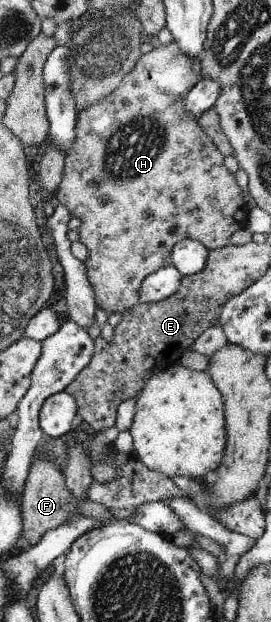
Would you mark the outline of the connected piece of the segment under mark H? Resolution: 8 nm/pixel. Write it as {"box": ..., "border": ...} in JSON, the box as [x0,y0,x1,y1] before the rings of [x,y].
{"box":[55,41,249,316],"border":[[[176,41],[168,45],[155,44],[155,48],[146,53],[134,67],[133,72],[128,73],[125,81],[114,93],[104,97],[102,101],[93,103],[88,109],[79,111],[76,119],[76,139],[72,147],[65,154],[63,166],[63,182],[60,183],[55,195],[55,203],[66,206],[72,217],[80,218],[81,225],[77,231],[80,234],[80,242],[88,248],[88,257],[84,261],[86,275],[95,295],[95,303],[98,308],[103,309],[108,316],[112,313],[128,315],[130,309],[140,304],[141,285],[158,269],[171,265],[173,249],[183,240],[194,239],[200,241],[209,251],[221,249],[229,245],[231,236],[238,230],[245,228],[248,218],[249,207],[244,203],[242,189],[238,187],[234,175],[224,167],[224,155],[214,146],[213,141],[202,131],[194,115],[186,113],[185,98],[190,89],[197,85],[201,73],[201,59],[194,59],[186,53],[182,53]]]}

